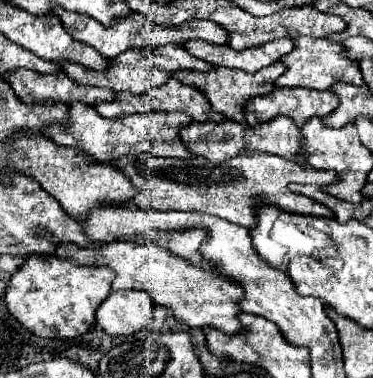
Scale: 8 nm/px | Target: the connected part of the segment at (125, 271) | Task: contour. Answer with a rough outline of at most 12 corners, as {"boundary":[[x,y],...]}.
{"boundary":[[156,243],[56,257],[114,271],[112,289],[144,289],[188,327],[238,335],[242,287]]}

